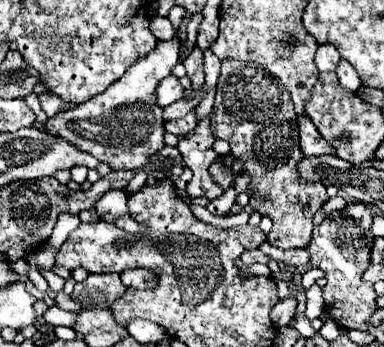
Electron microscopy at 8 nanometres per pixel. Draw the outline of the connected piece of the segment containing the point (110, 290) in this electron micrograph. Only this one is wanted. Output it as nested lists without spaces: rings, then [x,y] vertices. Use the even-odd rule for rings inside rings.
[[[118,273],[88,275],[86,281],[76,283],[72,291],[72,301],[82,309],[108,309],[118,297],[122,297],[126,287],[120,281]]]

